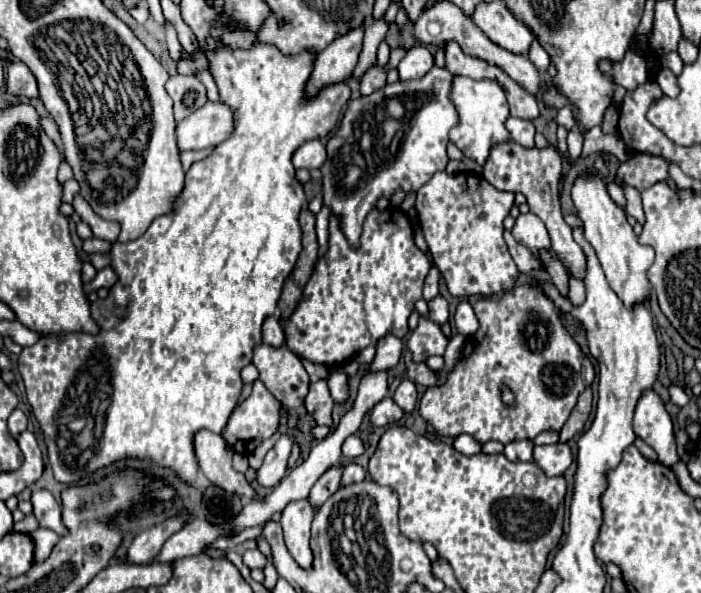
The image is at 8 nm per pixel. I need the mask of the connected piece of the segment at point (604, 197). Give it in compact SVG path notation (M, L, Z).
M595 173L581 175L573 185L573 201L577 207L577 213L585 227L585 239L595 249L595 255L605 271L605 277L611 285L611 289L617 293L617 297L625 303L625 307L633 309L635 305L649 305L649 279L647 269L653 263L653 249L639 245L633 227L627 223L627 215L621 207L617 207L609 193L605 183Z

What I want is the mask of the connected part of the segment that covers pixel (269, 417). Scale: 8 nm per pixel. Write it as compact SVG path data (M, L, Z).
M257 379L253 383L253 391L251 395L239 403L233 413L229 415L227 427L223 431L223 439L225 443L239 455L251 455L255 451L255 447L259 447L265 439L269 439L271 435L277 433L279 429L279 419L281 419L281 403L265 389L265 385Z

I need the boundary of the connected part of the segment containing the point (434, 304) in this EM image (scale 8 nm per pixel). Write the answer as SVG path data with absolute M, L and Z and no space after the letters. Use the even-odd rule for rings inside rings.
M439 295L429 303L429 317L433 323L437 325L445 325L449 319L449 309L447 309L447 301Z

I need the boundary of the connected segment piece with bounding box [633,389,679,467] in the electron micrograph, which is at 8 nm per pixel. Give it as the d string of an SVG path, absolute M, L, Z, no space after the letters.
M647 389L641 395L635 407L633 431L637 437L641 437L647 445L655 449L659 463L671 467L679 461L673 437L673 423L665 409L663 399L655 389Z

